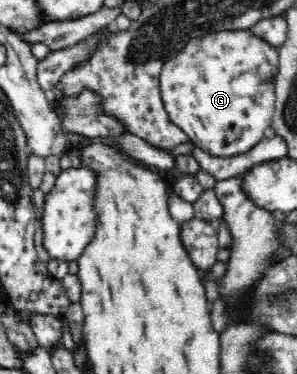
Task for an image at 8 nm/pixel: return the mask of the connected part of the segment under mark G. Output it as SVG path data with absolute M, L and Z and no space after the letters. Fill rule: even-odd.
M224 30L192 39L161 70L160 92L164 108L172 123L188 134L195 147L214 156L242 154L270 134L276 102L273 80L278 63L277 49L247 30Z

